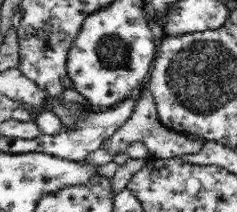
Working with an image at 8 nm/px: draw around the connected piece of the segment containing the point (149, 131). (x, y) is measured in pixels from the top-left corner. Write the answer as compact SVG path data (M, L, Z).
M147 80L135 94L135 109L133 109L131 117L111 136L107 147L95 151L95 155L90 161L85 159L81 164L94 167L95 165L105 165L106 163L113 162L115 155L118 155L120 152L125 153L125 151L127 151L127 145L137 141L141 141L147 146L149 155L162 159L177 158L191 154L195 155L195 153L199 153L199 151L203 149L203 145L205 145L205 141L201 139L190 141L187 135L173 132L159 121L154 97L148 89Z

